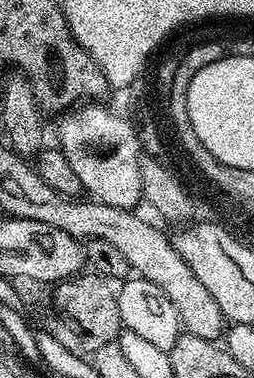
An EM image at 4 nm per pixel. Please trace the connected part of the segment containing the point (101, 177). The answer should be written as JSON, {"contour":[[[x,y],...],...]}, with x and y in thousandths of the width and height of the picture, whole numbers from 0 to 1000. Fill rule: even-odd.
{"contour":[[[331,272],[236,315],[252,317],[232,328],[224,389],[256,407],[272,439],[287,439],[303,471],[319,471],[327,508],[354,526],[394,529],[413,545],[543,553],[563,529],[547,357],[496,304],[465,307],[390,275],[402,272]]]}

